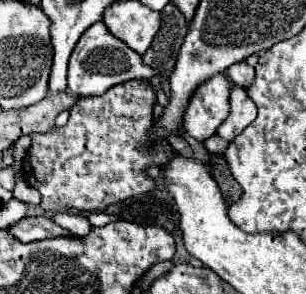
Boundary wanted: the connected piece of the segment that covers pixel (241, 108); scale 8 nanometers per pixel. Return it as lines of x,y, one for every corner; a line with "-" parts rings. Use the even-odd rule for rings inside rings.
235,85
231,89
231,113
219,125
217,135
225,141
233,141
247,125
251,125
257,117
257,105
247,97
243,87

